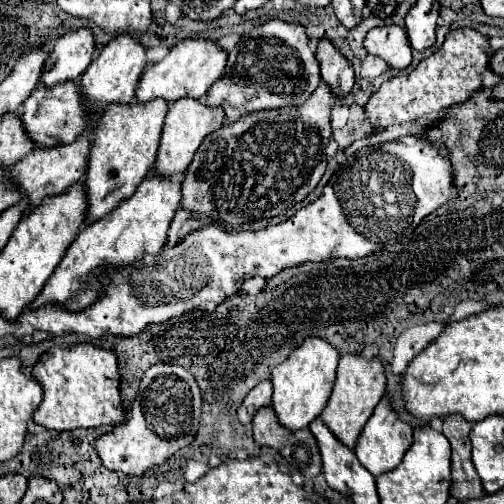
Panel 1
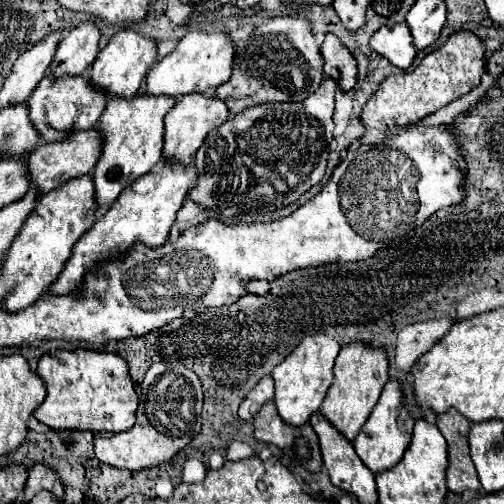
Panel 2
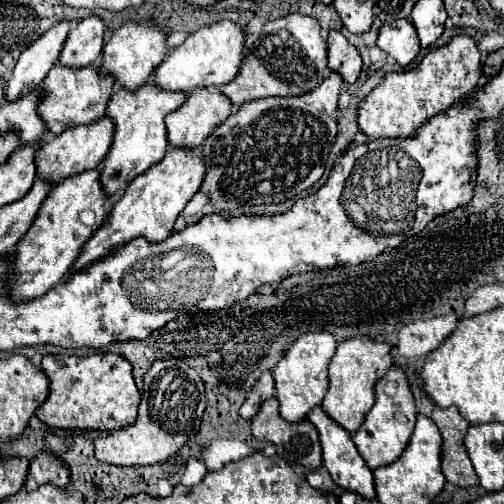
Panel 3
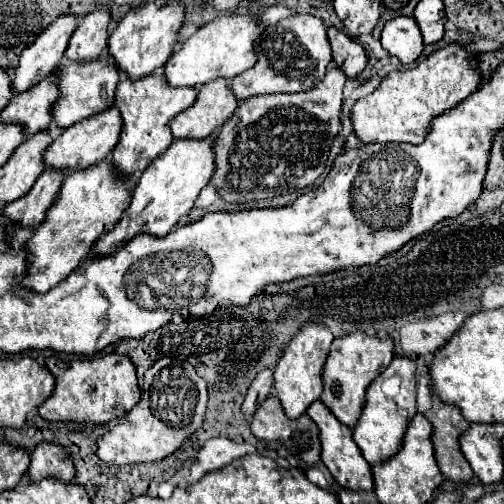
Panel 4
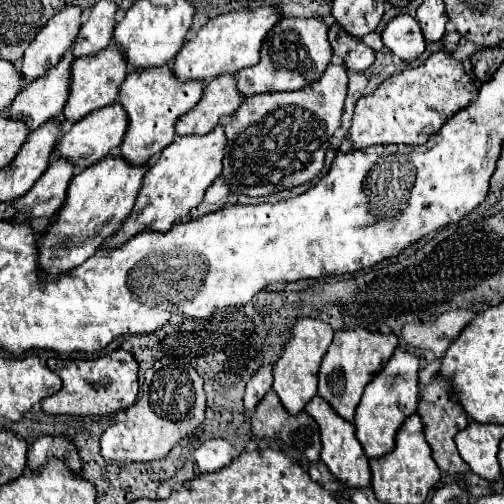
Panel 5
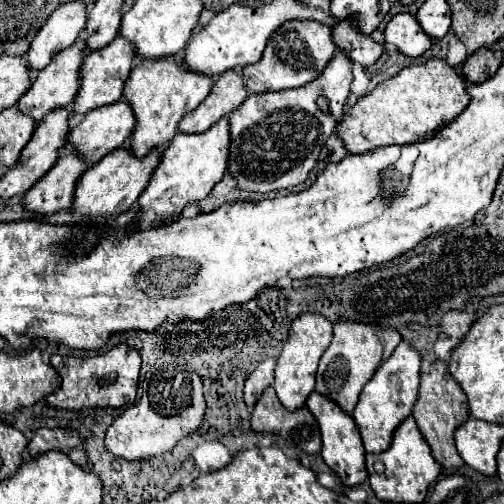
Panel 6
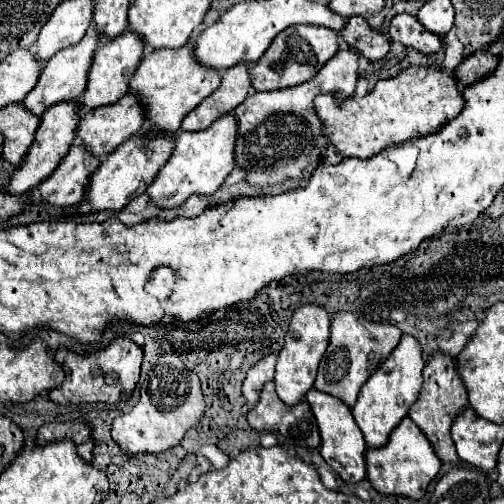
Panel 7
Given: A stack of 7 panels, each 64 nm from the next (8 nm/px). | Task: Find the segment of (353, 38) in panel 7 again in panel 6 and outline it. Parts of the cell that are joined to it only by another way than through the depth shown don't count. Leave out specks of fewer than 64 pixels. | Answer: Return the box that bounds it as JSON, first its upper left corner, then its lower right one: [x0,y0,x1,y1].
[332,18,384,66]

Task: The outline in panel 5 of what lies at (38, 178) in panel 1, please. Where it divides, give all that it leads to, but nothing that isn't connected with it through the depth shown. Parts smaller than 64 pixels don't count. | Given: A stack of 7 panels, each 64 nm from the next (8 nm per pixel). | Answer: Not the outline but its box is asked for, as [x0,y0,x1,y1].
[56,102,128,170]

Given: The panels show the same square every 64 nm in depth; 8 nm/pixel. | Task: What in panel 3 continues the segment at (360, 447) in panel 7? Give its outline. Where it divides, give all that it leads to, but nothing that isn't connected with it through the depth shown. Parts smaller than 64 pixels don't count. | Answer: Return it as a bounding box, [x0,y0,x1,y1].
[308,406,376,500]

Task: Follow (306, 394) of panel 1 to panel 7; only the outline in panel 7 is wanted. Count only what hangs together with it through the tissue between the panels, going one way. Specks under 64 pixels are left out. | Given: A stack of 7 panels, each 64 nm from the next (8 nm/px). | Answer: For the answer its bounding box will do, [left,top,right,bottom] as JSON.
[274,304,330,406]

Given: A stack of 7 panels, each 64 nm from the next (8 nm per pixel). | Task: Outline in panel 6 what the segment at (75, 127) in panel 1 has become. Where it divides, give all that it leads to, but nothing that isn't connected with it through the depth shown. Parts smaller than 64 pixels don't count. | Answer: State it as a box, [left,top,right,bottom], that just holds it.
[74,36,136,114]

